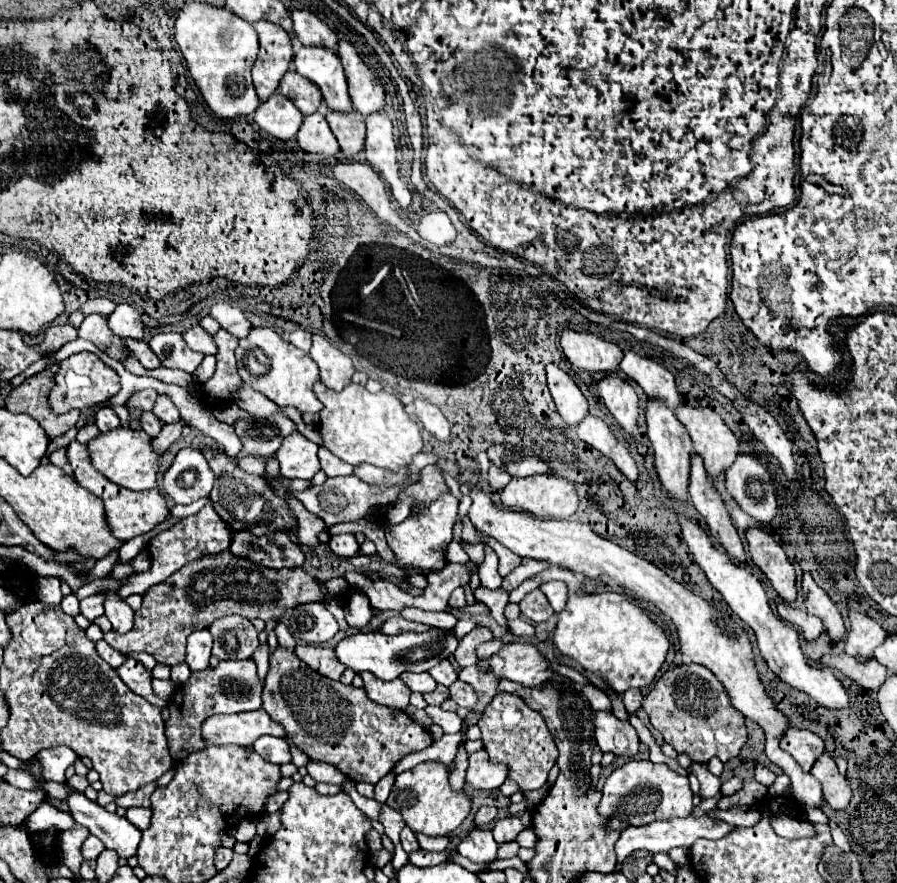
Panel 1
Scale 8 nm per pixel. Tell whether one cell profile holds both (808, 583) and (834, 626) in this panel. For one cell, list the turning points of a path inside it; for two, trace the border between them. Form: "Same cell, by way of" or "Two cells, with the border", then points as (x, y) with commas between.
Same cell, by way of (816, 596)

